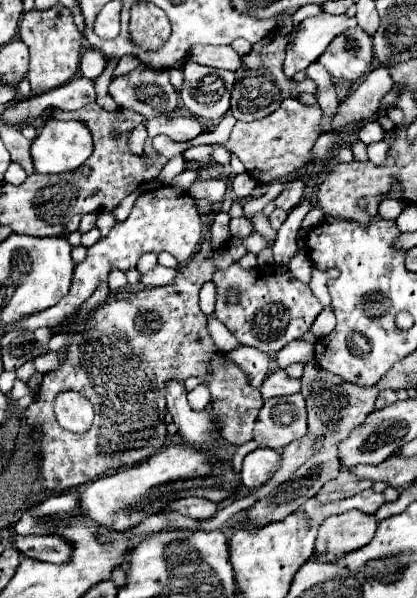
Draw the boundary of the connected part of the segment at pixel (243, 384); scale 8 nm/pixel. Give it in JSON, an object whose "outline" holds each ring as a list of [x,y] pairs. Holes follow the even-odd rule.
{"outline":[[[206,233],[198,253],[184,263],[184,267],[178,267],[178,273],[170,285],[162,287],[146,287],[138,293],[132,293],[126,299],[116,299],[110,303],[104,303],[98,307],[90,317],[88,325],[92,329],[82,327],[78,329],[66,347],[64,361],[60,363],[60,369],[48,371],[44,375],[44,381],[38,391],[38,401],[26,409],[28,423],[36,429],[36,433],[42,433],[42,485],[54,493],[68,493],[78,489],[78,485],[84,485],[88,481],[94,481],[96,477],[106,475],[110,469],[120,469],[128,465],[142,463],[144,459],[152,457],[164,447],[166,439],[166,403],[164,403],[164,385],[170,379],[186,381],[188,377],[204,377],[212,359],[212,381],[206,381],[212,393],[212,407],[216,409],[216,421],[220,435],[232,443],[232,445],[244,445],[252,439],[252,429],[256,415],[260,407],[264,405],[262,395],[258,389],[248,385],[246,375],[236,367],[236,363],[226,361],[226,355],[214,345],[210,333],[208,333],[208,319],[198,307],[198,293],[206,281],[212,279],[216,267],[212,261],[214,245],[212,235]],[[60,391],[80,391],[94,407],[94,423],[86,433],[72,433],[58,425],[54,417],[54,400]]]}

